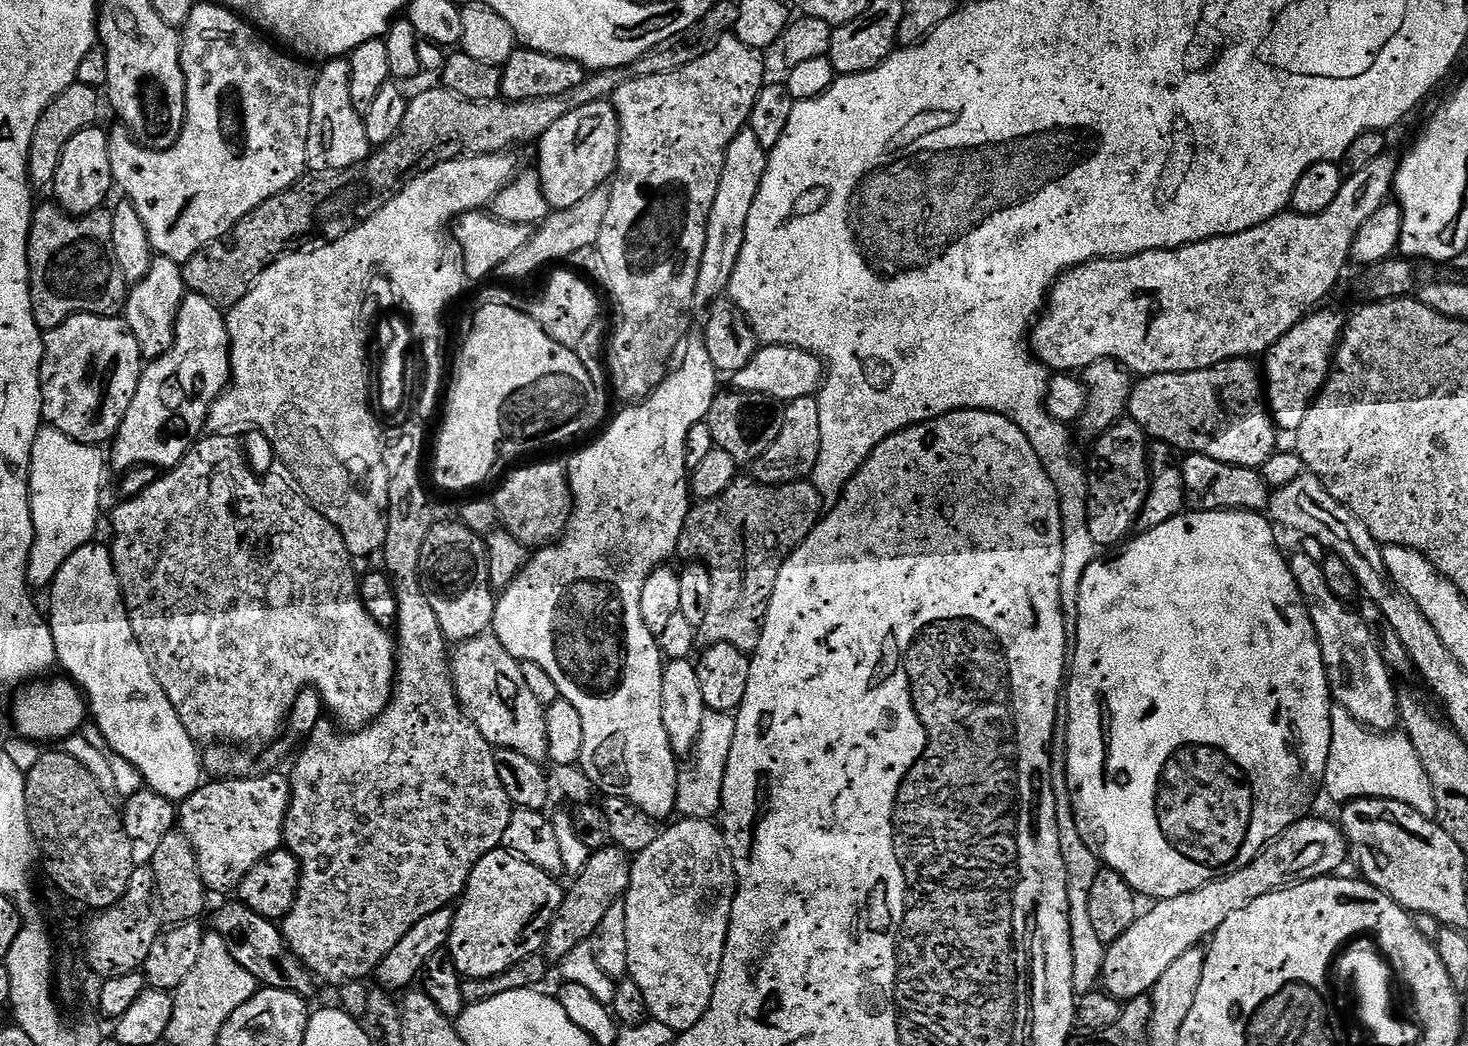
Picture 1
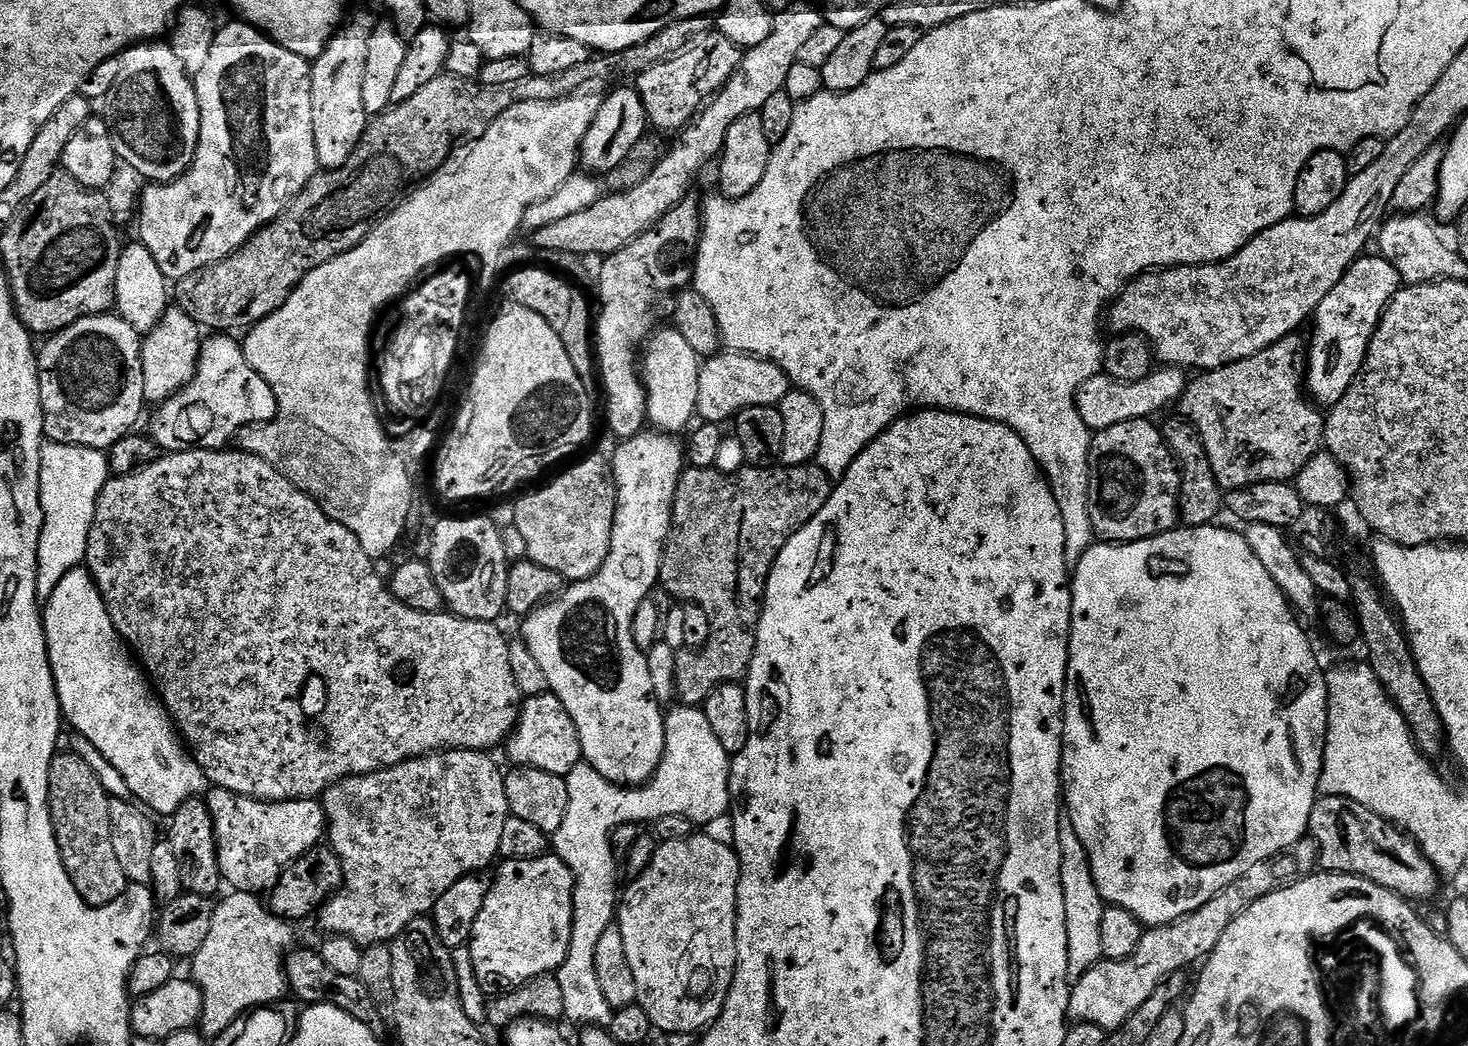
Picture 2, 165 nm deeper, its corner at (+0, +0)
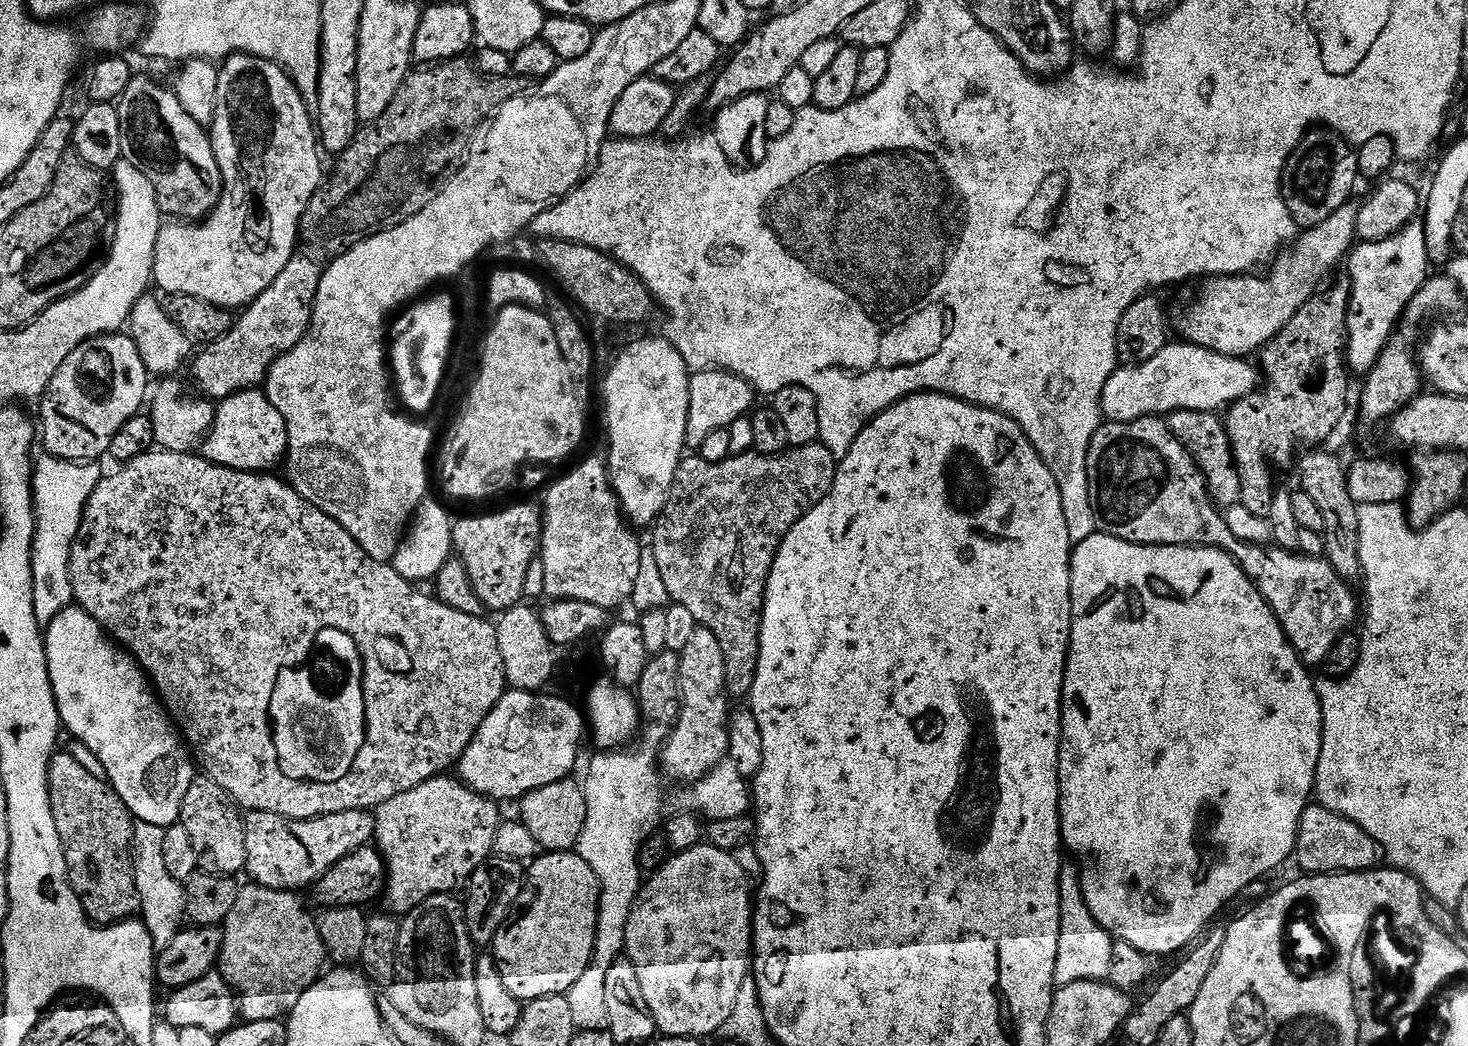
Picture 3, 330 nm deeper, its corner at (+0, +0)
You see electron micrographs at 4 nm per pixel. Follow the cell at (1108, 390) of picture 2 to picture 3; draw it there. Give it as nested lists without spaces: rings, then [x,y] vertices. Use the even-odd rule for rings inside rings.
[[[1170,342],[1165,348],[1158,350],[1158,354],[1154,354],[1154,358],[1150,358],[1150,362],[1120,366],[1117,367],[1114,374],[1110,374],[1100,395],[1100,410],[1103,419],[1114,424],[1121,424],[1141,420],[1147,416],[1164,418],[1168,413],[1178,410],[1216,412],[1227,409],[1237,400],[1257,391],[1258,372],[1255,367],[1252,369],[1248,363],[1247,359],[1218,354],[1214,350],[1206,350],[1202,346],[1194,346],[1187,342]]]

